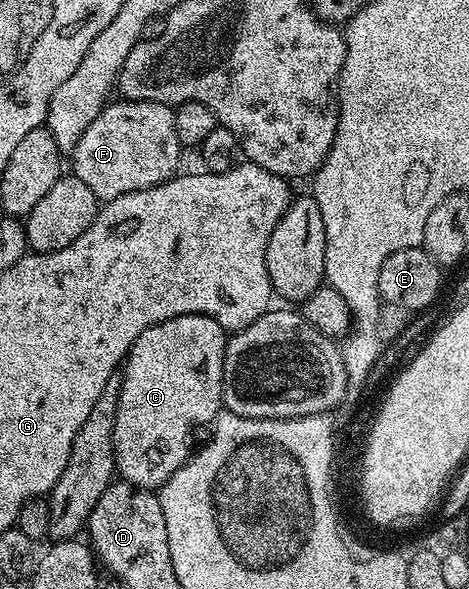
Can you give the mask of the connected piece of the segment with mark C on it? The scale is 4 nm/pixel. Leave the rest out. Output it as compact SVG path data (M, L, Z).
M179 315L173 319L162 321L150 329L146 329L134 341L122 364L122 382L120 385L120 396L118 397L118 413L114 417L114 453L116 454L116 469L119 478L126 483L133 483L135 487L145 489L159 489L165 481L173 475L183 463L188 462L190 450L188 446L192 443L192 434L196 431L196 423L211 424L216 416L221 414L224 401L224 349L226 346L226 332L224 328L205 315Z

